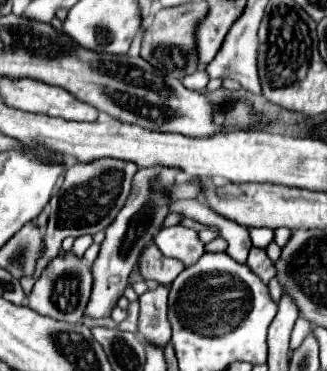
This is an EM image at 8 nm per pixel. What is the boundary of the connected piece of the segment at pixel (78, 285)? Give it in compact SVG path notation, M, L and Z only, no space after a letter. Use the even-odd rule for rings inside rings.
M67 251L65 255L57 255L55 261L49 261L49 265L43 269L41 277L35 281L33 291L29 295L29 307L57 321L77 323L85 313L85 305L91 297L91 289L93 289L91 267L85 267L81 259L73 255L73 251Z

